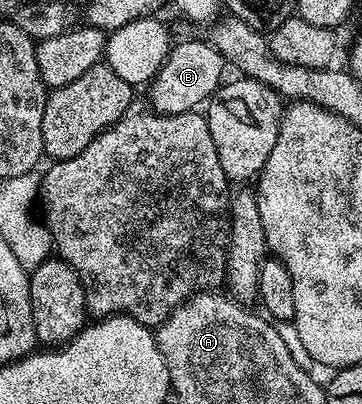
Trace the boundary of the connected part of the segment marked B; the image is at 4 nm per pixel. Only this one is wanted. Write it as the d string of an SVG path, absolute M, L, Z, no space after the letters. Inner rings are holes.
M207 40L180 41L177 45L175 42L169 48L163 67L150 82L151 108L157 113L190 113L199 110L225 80L224 69L226 70L224 56Z

